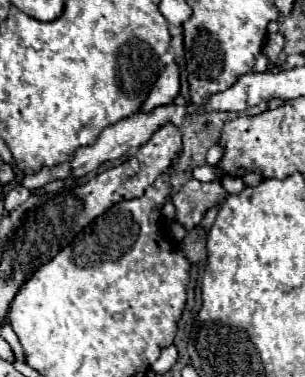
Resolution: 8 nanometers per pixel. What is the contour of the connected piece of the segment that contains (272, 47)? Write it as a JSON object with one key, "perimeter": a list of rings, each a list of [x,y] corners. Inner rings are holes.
{"perimeter":[[[268,34],[266,44],[264,44],[264,50],[262,50],[268,56],[268,60],[270,60],[268,68],[272,68],[276,64],[276,58],[278,58],[282,46],[284,46],[284,36],[282,34]]]}

